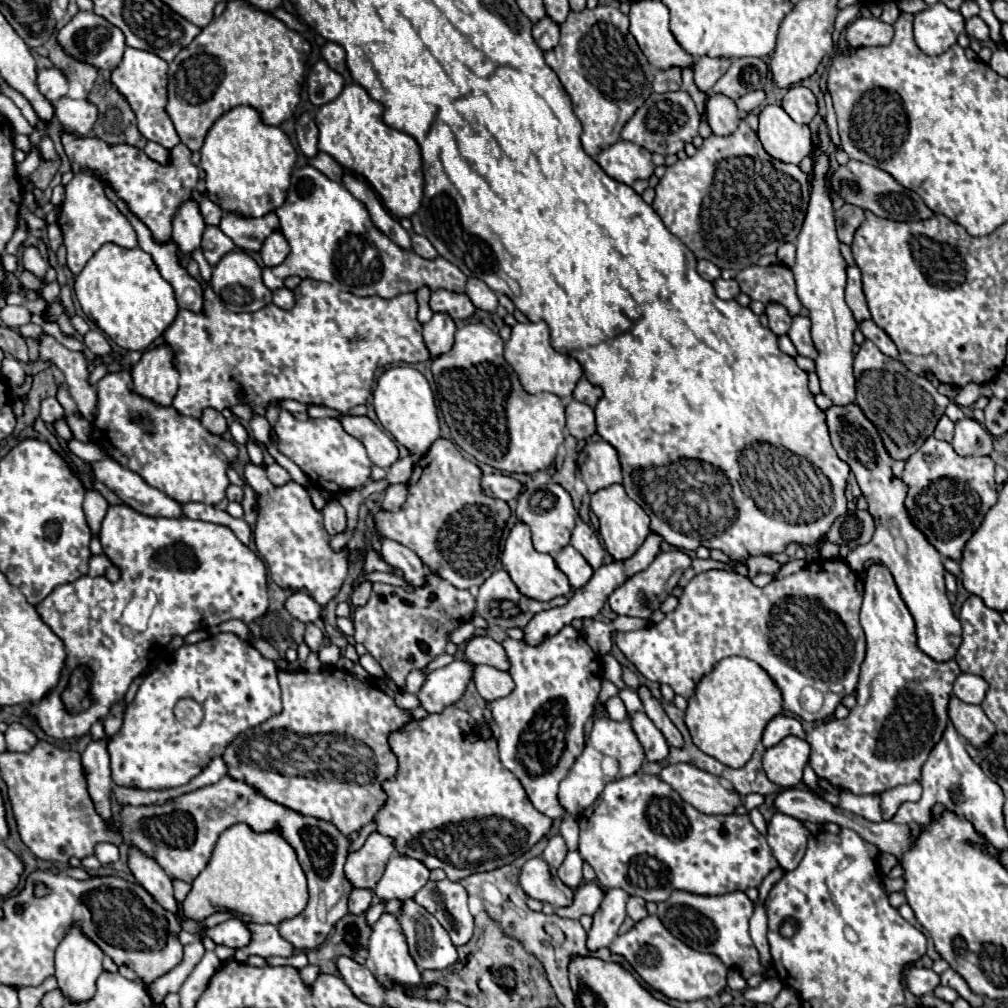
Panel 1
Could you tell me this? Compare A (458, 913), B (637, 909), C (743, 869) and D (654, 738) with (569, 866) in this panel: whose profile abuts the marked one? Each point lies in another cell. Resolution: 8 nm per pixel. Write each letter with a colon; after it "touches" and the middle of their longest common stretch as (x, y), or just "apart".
A: apart
B: apart
C: touches (580, 856)
D: apart

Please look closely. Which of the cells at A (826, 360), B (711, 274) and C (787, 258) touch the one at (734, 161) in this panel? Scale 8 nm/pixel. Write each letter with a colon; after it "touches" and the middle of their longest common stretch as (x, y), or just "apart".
A: touches (806, 211)
B: touches (710, 261)
C: touches (783, 244)

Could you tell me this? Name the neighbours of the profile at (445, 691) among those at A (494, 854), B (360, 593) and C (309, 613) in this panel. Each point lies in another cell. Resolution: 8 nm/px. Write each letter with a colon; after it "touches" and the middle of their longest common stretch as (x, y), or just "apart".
A: touches (442, 709)
B: apart
C: apart

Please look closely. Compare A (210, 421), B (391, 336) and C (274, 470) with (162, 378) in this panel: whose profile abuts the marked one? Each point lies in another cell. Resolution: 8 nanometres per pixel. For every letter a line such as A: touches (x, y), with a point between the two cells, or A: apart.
A: apart
B: touches (175, 369)
C: apart

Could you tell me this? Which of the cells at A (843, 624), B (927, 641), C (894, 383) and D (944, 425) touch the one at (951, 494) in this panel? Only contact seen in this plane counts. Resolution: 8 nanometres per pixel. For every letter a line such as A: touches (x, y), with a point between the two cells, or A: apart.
A: apart
B: touches (914, 521)
C: touches (919, 446)
D: touches (940, 439)

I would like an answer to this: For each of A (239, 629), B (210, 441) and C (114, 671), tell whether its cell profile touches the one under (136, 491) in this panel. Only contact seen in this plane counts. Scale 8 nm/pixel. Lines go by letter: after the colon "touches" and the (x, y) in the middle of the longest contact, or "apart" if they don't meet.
A: apart
B: touches (143, 480)
C: touches (158, 516)

